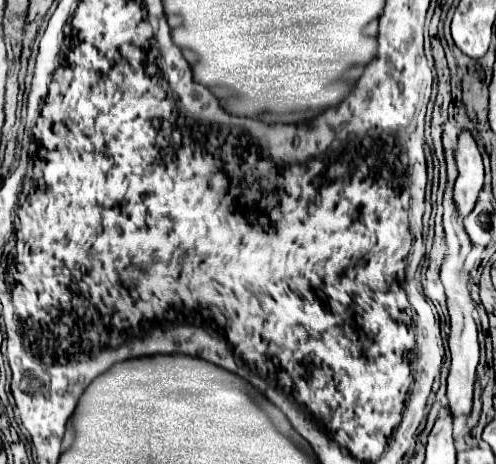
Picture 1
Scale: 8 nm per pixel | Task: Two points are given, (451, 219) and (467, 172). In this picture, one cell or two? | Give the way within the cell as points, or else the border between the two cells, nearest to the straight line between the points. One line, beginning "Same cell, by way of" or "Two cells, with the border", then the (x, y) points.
Two cells, with the border (455, 142), (455, 161), (458, 169), (458, 177), (456, 183), (454, 184), (454, 200), (456, 201), (456, 206), (459, 210), (460, 218), (462, 220)

